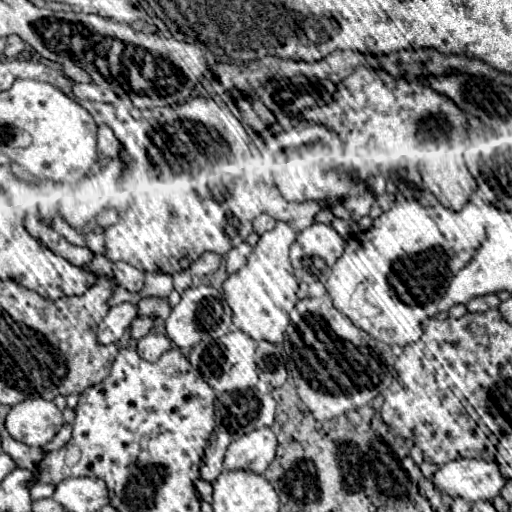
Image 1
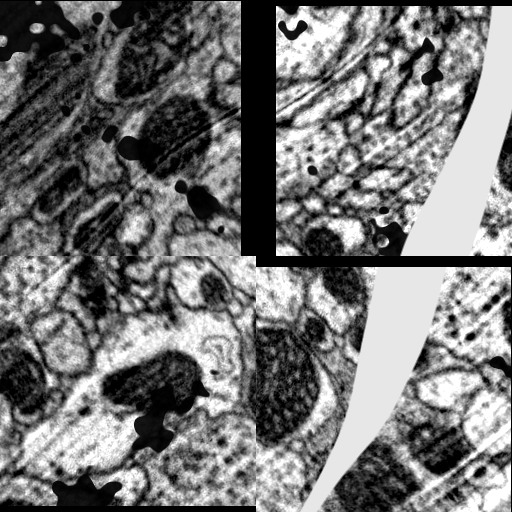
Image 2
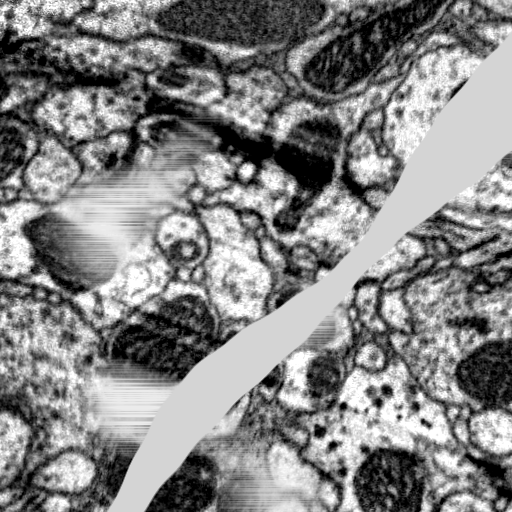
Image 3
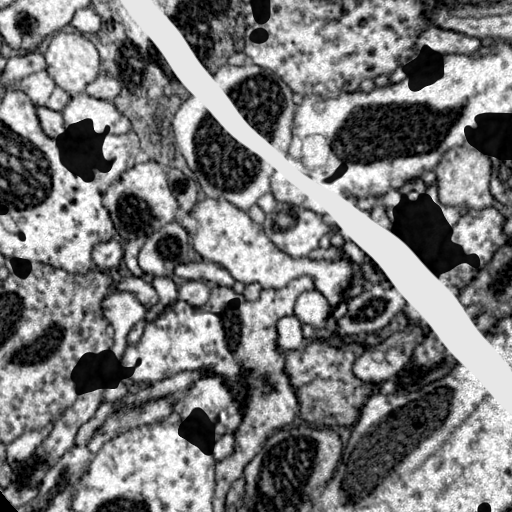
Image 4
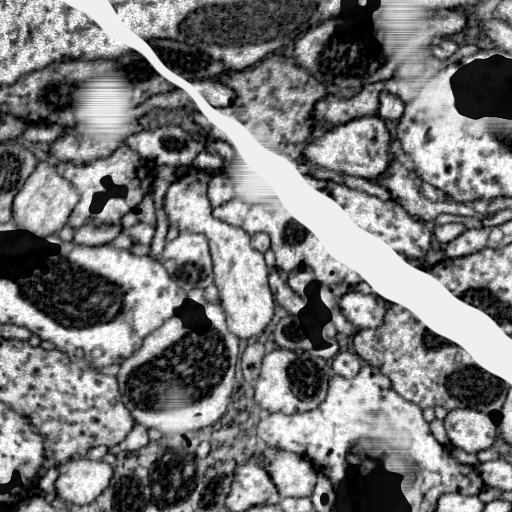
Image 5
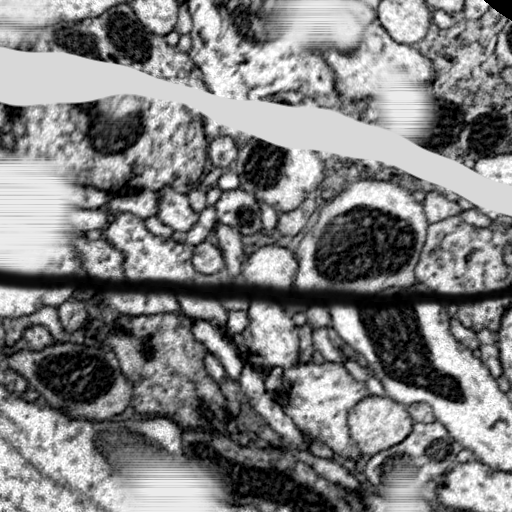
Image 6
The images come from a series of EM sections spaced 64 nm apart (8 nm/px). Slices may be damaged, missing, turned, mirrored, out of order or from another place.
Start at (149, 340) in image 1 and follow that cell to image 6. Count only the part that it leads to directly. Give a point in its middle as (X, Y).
(222, 151)

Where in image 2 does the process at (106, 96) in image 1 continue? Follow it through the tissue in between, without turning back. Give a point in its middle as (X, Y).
(203, 26)

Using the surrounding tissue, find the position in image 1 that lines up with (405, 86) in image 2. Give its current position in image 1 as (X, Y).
(40, 262)

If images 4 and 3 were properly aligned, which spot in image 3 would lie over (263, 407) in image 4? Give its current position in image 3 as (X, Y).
(320, 130)

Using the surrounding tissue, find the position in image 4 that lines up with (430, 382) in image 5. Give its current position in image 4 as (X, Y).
(31, 292)

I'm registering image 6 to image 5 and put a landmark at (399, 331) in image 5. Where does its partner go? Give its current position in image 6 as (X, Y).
(151, 162)

